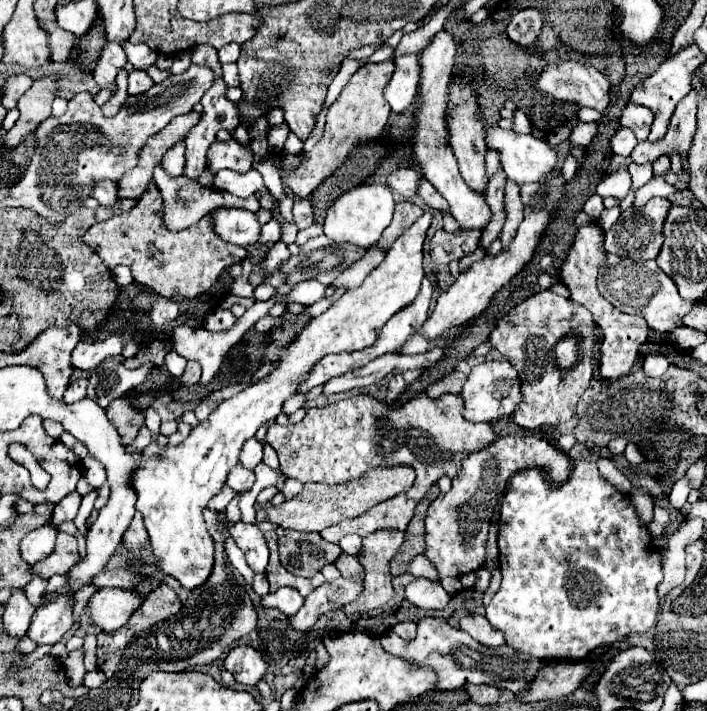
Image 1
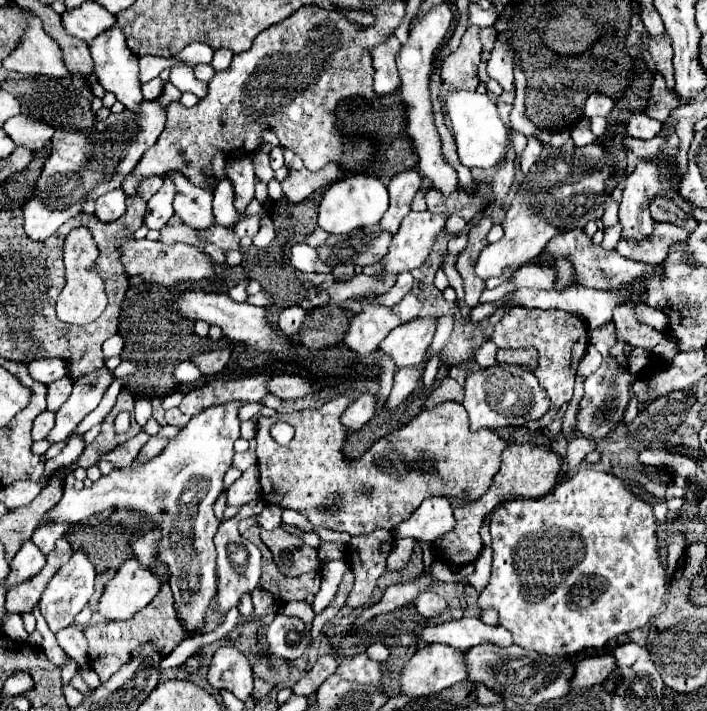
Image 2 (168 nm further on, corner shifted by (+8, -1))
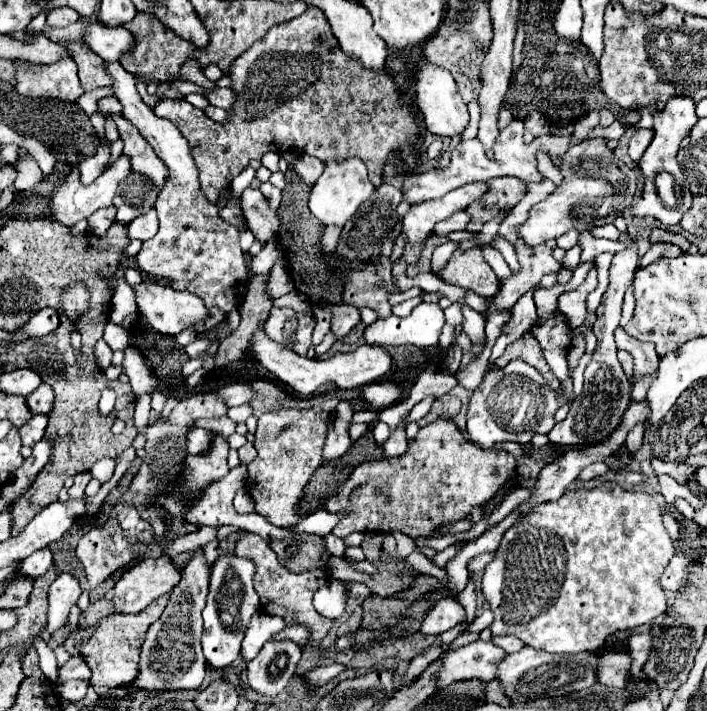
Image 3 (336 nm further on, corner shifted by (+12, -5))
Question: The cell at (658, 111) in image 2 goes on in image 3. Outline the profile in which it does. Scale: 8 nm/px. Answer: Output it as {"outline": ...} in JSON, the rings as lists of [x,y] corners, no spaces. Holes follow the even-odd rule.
{"outline":[[[616,120],[612,125],[607,128],[603,128],[600,125],[595,127],[589,139],[593,139],[596,137],[603,137],[607,139],[620,139],[626,132],[626,130],[627,127],[618,120]]]}

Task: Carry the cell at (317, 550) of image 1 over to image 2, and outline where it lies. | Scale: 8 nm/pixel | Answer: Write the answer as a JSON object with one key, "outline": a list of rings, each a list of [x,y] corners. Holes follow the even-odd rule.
{"outline":[[[262,529],[260,537],[266,543],[266,547],[272,551],[274,563],[284,575],[296,577],[320,569],[318,551],[306,545],[302,539],[294,535],[286,535],[286,531],[282,529],[274,529],[274,531]]]}

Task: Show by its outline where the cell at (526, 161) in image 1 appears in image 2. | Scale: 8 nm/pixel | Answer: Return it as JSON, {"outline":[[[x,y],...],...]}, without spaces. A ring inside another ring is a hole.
{"outline":[[[450,91],[444,97],[444,113],[450,121],[462,165],[470,169],[472,167],[488,169],[504,159],[508,149],[508,135],[504,123],[496,113],[496,101],[490,95],[480,95],[476,91]]]}

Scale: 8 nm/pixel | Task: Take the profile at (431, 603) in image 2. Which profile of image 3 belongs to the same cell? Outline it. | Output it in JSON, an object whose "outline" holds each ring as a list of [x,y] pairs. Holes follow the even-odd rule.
{"outline":[[[450,597],[436,601],[422,619],[420,631],[424,635],[440,635],[464,619],[464,607]]]}

